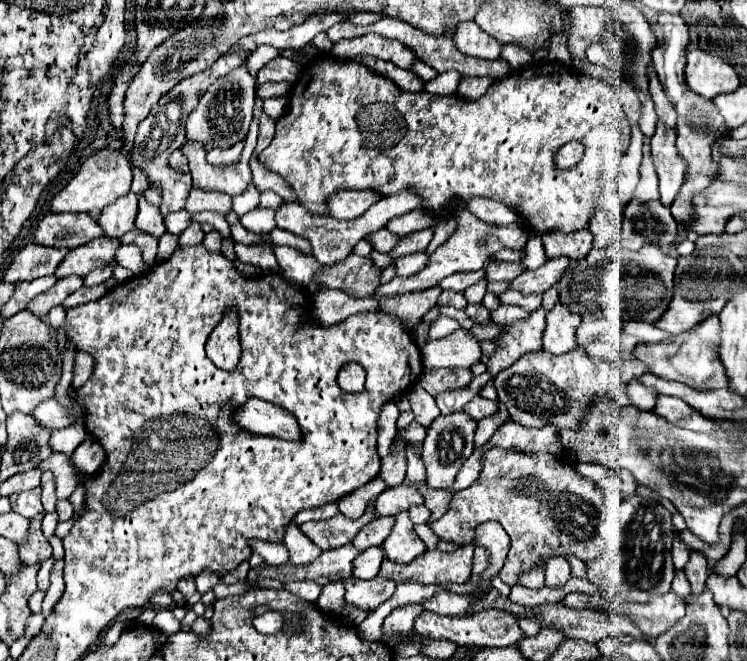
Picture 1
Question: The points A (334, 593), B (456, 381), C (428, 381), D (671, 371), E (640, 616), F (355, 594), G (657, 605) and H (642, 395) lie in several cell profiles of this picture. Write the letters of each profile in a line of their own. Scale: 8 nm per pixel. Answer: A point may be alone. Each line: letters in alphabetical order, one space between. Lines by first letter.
A
B C
D
E G
F
H

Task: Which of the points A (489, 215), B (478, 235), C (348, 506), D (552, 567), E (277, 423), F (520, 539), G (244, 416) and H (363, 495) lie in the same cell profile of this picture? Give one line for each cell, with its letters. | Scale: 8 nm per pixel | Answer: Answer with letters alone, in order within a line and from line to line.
A
B
C H
D
E G
F

